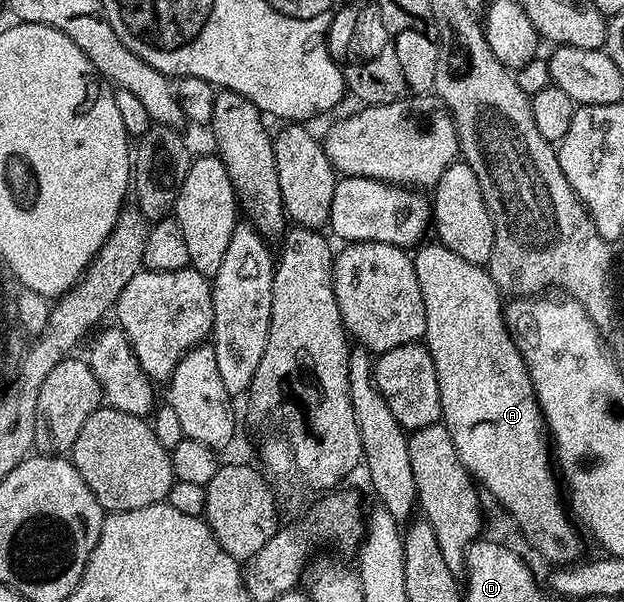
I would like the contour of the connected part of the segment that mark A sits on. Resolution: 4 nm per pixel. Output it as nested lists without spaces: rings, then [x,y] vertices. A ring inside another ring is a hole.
[[[442,244],[425,245],[420,245],[414,251],[413,261],[417,284],[421,284],[421,300],[425,304],[423,338],[427,350],[433,356],[437,384],[441,388],[442,425],[446,426],[449,436],[453,436],[461,464],[465,464],[472,479],[484,491],[487,489],[507,509],[508,516],[519,525],[528,544],[550,564],[574,563],[578,559],[575,557],[583,550],[583,542],[579,539],[580,531],[561,493],[561,482],[549,449],[549,435],[527,365],[513,336],[507,331],[505,302],[501,291],[484,267],[469,264],[469,260],[457,256],[457,252]]]

